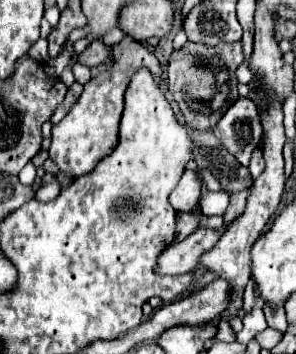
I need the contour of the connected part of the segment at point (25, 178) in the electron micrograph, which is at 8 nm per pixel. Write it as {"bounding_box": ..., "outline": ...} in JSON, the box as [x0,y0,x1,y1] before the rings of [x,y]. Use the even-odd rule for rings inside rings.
{"bounding_box":[18,161,37,186],"outline":[[[29,161],[18,174],[20,182],[24,185],[31,186],[37,177],[37,169],[32,161]]]}

